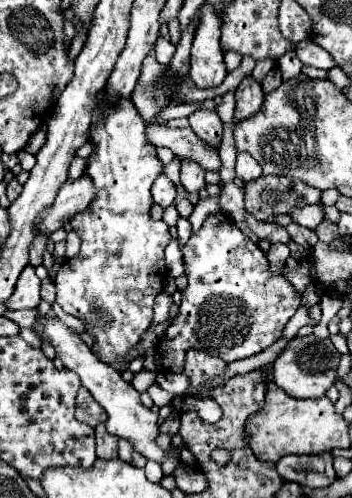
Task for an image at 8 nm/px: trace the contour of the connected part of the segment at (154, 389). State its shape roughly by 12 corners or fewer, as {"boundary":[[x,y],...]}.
{"boundary":[[152,384],[146,392],[156,406],[166,406],[174,398]]}

